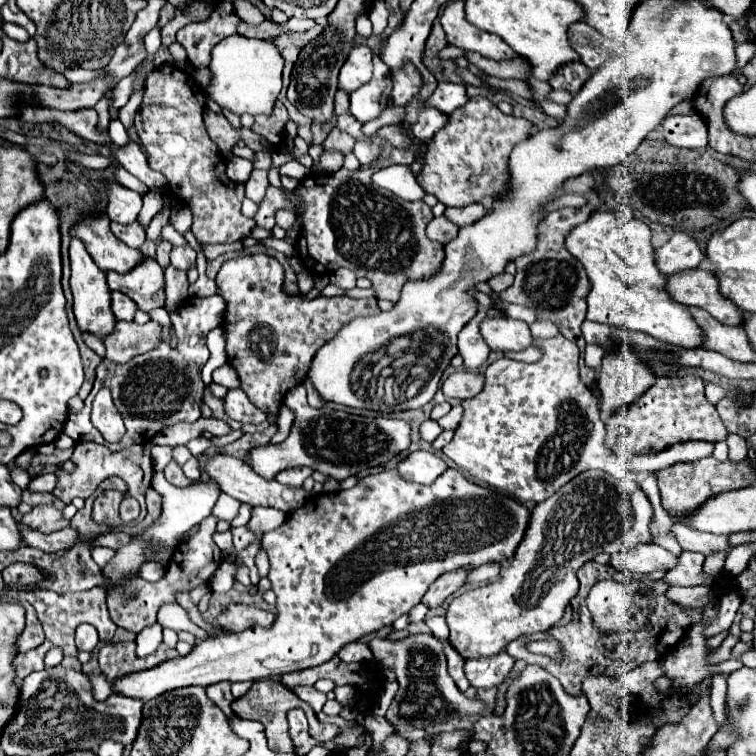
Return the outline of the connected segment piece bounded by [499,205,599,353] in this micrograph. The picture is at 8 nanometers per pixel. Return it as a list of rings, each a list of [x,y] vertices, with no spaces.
[[[583,205],[579,209],[565,207],[565,209],[557,209],[549,213],[547,221],[543,221],[543,237],[539,237],[537,251],[527,257],[519,257],[519,261],[515,261],[517,265],[515,283],[499,295],[501,301],[505,303],[517,303],[517,305],[535,309],[537,319],[553,321],[567,339],[577,343],[581,353],[585,353],[585,339],[581,335],[581,323],[585,321],[585,313],[587,313],[585,299],[591,289],[591,283],[585,273],[585,267],[565,249],[565,237],[569,235],[573,227],[587,221],[591,213],[597,209],[599,209],[597,205]]]

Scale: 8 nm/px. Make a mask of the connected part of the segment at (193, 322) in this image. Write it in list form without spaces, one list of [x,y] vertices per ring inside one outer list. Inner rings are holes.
[[[221,297],[187,299],[185,305],[179,309],[179,313],[171,315],[175,335],[179,339],[177,349],[171,349],[167,341],[167,329],[163,327],[163,345],[159,345],[159,349],[145,353],[141,357],[135,357],[131,359],[131,363],[123,363],[123,365],[103,359],[101,365],[97,367],[97,379],[95,379],[93,391],[85,399],[85,407],[79,413],[69,413],[63,433],[69,435],[75,443],[93,441],[93,443],[107,445],[111,451],[121,451],[125,447],[131,447],[131,441],[135,443],[151,441],[165,425],[173,425],[179,421],[197,421],[201,417],[197,403],[201,403],[201,397],[205,391],[205,385],[201,381],[201,367],[209,359],[209,349],[205,341],[207,341],[207,333],[223,323],[223,309],[225,305]],[[101,387],[111,389],[113,401],[119,413],[123,415],[125,427],[127,427],[123,441],[115,445],[106,443],[90,420],[91,401]]]

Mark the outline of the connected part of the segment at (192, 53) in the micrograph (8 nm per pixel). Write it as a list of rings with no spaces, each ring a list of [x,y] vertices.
[[[217,1],[211,17],[203,23],[191,23],[183,27],[177,33],[177,41],[185,47],[187,57],[195,67],[209,65],[211,49],[227,35],[233,35],[237,25],[239,19],[233,13],[233,5],[225,1]]]

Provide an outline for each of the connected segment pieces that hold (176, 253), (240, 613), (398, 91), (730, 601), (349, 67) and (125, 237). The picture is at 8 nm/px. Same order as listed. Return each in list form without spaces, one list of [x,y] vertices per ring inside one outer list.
[[[181,245],[181,247],[173,247],[171,251],[171,265],[175,269],[181,269],[181,271],[189,271],[191,267],[195,267],[195,249],[191,249],[189,245]]]
[[[229,603],[219,615],[217,615],[217,625],[223,631],[231,631],[231,633],[239,633],[245,631],[249,627],[261,625],[273,625],[275,615],[257,607],[249,607],[249,605],[241,605],[241,603]]]
[[[405,65],[403,69],[399,69],[399,73],[391,73],[391,79],[393,79],[393,93],[389,99],[389,107],[405,105],[413,97],[417,97],[421,81],[413,65]]]
[[[729,593],[725,597],[721,597],[721,605],[719,605],[719,617],[715,617],[705,629],[703,629],[703,635],[705,637],[713,637],[715,633],[719,633],[721,629],[729,629],[733,619],[735,619],[735,613],[741,605],[741,597],[737,593]]]
[[[355,45],[355,49],[351,49],[345,65],[341,67],[339,73],[339,91],[345,93],[353,93],[357,91],[361,85],[369,83],[373,75],[373,53],[367,45]]]
[[[111,223],[111,231],[121,231],[120,234],[115,236],[133,249],[139,249],[145,242],[145,231],[139,223],[135,223],[135,225]]]

